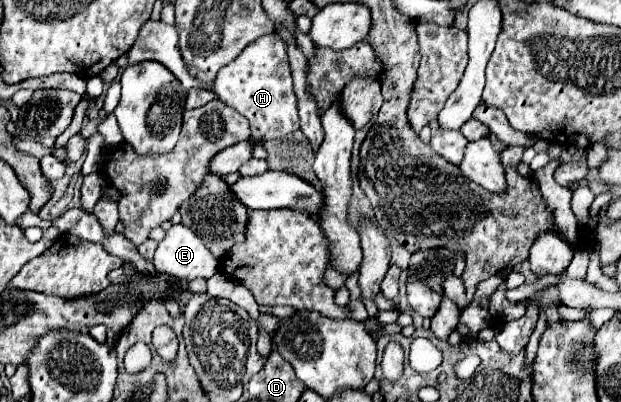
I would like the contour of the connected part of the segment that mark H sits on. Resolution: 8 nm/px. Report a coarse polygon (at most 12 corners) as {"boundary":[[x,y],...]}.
{"boundary":[[283,40],[223,66],[213,90],[255,140],[299,130]]}

